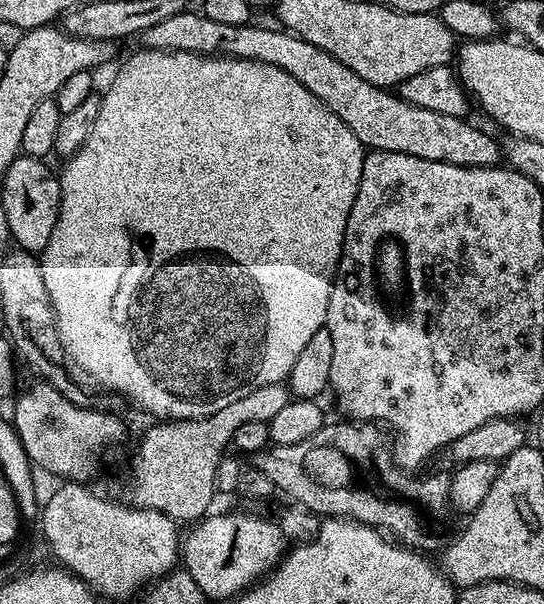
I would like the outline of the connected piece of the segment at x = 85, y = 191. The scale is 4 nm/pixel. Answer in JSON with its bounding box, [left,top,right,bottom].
[39,48,365,420]

